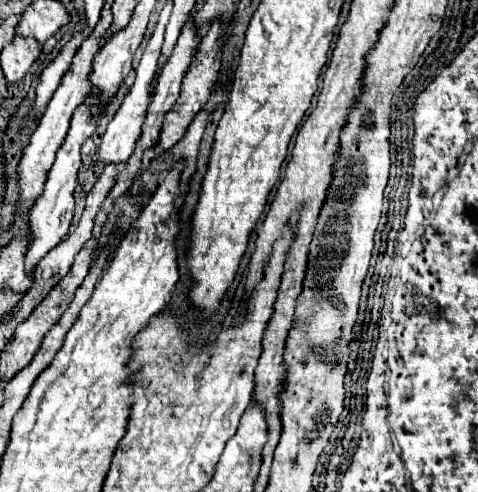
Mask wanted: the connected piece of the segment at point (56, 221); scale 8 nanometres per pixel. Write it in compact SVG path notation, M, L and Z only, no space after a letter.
M92 92L88 100L84 100L74 116L72 116L72 124L70 124L70 130L68 130L68 136L64 140L64 144L58 148L56 152L56 160L48 172L48 178L46 178L46 184L44 184L44 192L38 196L36 204L30 208L30 228L32 228L32 244L28 248L28 254L26 254L26 266L32 268L36 266L36 262L40 258L44 258L54 246L60 244L60 240L66 236L68 228L70 228L70 222L72 222L72 216L74 216L74 190L78 186L78 172L80 172L80 148L82 144L96 134L96 128L98 128L98 122L102 118L102 114L106 112L102 108L100 114L92 114L92 106L102 106L104 102L100 100L100 94L98 92Z

